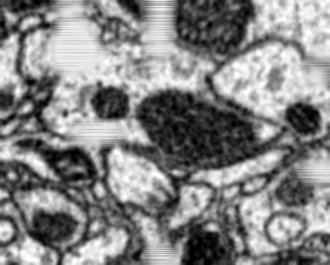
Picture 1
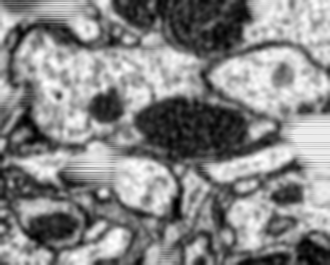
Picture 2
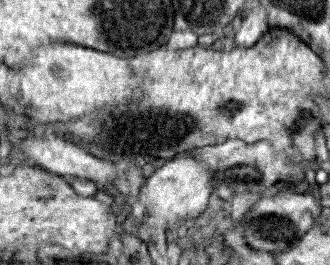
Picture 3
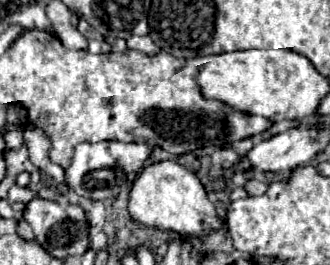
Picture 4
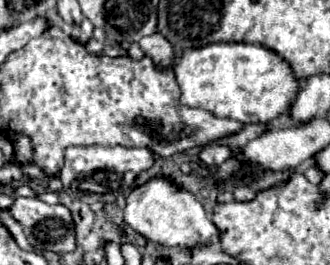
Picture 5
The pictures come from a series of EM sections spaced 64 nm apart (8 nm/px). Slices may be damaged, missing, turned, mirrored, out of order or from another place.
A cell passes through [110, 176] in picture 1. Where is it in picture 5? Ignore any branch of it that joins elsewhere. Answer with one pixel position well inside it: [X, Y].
[160, 210]

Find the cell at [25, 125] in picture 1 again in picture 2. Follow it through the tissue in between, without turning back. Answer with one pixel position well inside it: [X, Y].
[26, 132]

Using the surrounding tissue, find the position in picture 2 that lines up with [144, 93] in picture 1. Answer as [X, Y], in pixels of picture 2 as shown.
[148, 101]

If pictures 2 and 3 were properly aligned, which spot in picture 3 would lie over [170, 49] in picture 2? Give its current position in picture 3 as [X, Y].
[165, 49]

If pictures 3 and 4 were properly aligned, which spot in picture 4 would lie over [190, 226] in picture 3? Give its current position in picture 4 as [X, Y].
[142, 227]

